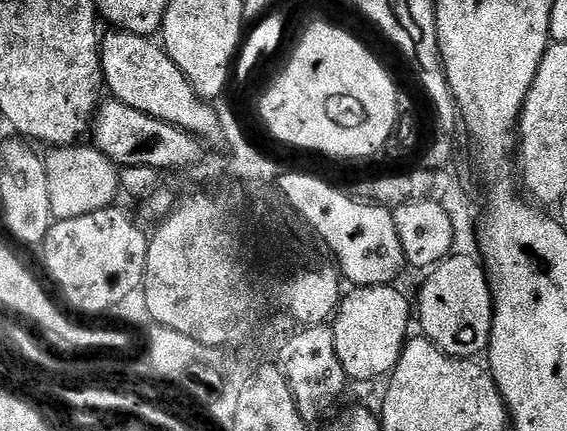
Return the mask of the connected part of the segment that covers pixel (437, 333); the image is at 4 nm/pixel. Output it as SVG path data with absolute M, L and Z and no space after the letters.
M452 254L426 273L427 281L417 300L417 324L422 335L432 340L450 356L475 358L486 353L491 342L495 318L495 301L491 299L491 282L487 269L474 255Z

